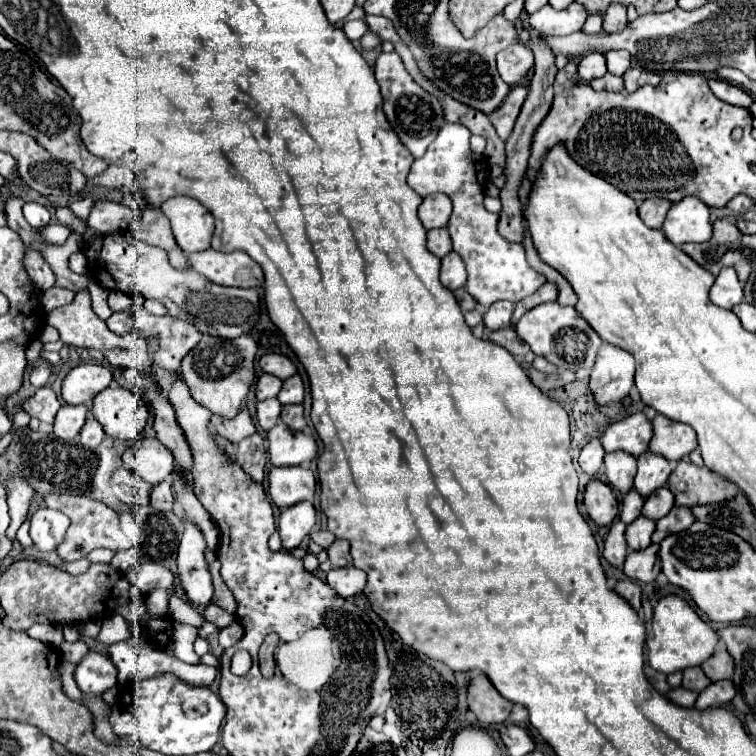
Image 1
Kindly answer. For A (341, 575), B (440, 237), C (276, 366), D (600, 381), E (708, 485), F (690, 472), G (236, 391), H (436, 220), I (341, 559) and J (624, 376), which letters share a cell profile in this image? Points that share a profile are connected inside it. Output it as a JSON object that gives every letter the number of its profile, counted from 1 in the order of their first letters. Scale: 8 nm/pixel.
{"A":1,"B":2,"C":3,"D":4,"E":5,"F":5,"G":6,"H":7,"I":8,"J":4}

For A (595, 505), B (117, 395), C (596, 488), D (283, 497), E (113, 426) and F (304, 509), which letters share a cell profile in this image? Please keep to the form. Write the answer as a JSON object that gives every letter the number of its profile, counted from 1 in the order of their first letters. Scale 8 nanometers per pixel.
{"A":1,"B":2,"C":1,"D":3,"E":2,"F":4}

